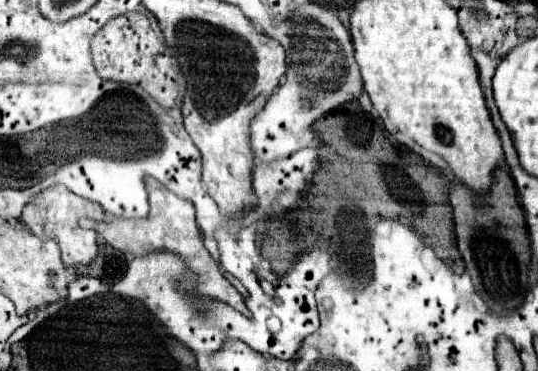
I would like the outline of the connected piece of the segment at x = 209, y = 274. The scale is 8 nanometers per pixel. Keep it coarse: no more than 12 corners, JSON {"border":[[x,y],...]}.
{"border":[[146,176],[146,218],[112,216],[94,230],[136,256],[172,250],[198,292],[250,316],[202,244],[194,204]]}

